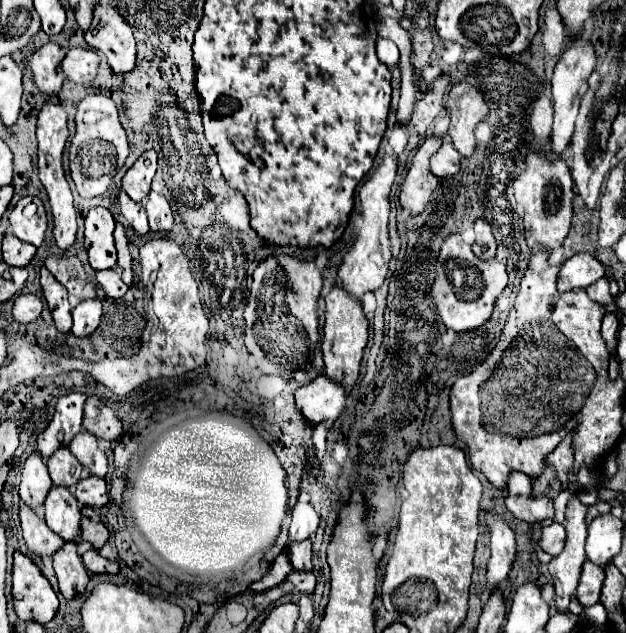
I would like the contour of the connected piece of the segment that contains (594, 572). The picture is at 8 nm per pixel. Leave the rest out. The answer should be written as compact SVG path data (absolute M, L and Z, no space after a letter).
M585 560L581 570L581 580L577 586L577 600L581 606L587 608L599 602L603 580L605 580L603 568L599 568L597 564L591 564L591 560Z

